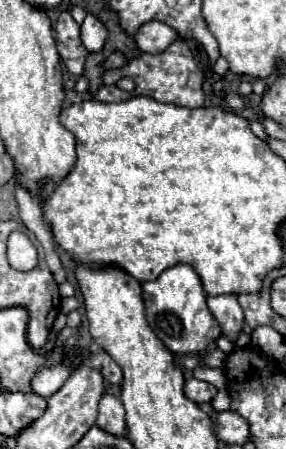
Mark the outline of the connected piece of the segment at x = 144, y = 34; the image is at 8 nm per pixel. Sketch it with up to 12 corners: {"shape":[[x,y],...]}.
{"shape":[[148,21],[134,35],[138,49],[162,53],[178,33]]}

